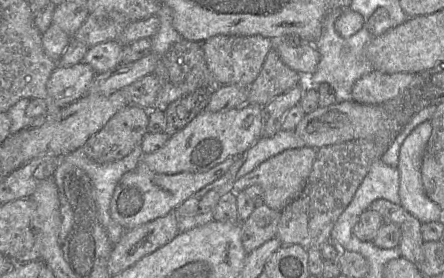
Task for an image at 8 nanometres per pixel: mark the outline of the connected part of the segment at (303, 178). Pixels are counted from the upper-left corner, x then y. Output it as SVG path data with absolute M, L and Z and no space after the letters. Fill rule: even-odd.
M302 147L285 150L278 155L271 157L257 166L253 171L236 179L232 192L245 191L252 185L259 185L264 191L264 204L273 210L282 211L291 203L303 190L316 158L317 149Z

